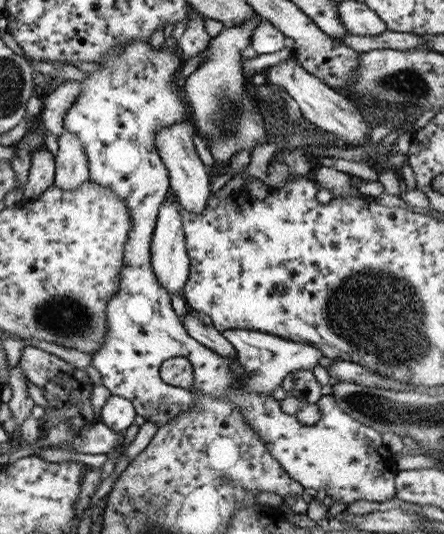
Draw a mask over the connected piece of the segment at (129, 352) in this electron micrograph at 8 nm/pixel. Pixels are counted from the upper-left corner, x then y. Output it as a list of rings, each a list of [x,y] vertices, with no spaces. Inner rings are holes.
[[[134,41],[124,47],[115,47],[113,51],[103,55],[98,63],[98,69],[88,73],[88,78],[80,82],[82,84],[80,95],[63,117],[64,131],[73,133],[83,145],[89,179],[101,185],[101,188],[110,188],[117,198],[125,203],[131,221],[131,228],[124,244],[123,265],[118,272],[118,288],[112,298],[108,298],[104,308],[104,342],[100,343],[100,349],[90,354],[91,367],[98,371],[102,386],[111,395],[126,398],[133,406],[136,415],[143,417],[146,422],[156,424],[158,428],[176,419],[176,415],[180,413],[190,413],[190,409],[198,403],[197,399],[200,396],[222,398],[228,405],[236,405],[244,421],[248,422],[257,435],[265,441],[265,446],[272,457],[303,488],[324,489],[325,495],[331,497],[333,501],[346,504],[358,499],[388,501],[395,495],[395,477],[399,470],[394,462],[393,451],[386,447],[376,430],[362,425],[340,410],[331,394],[323,395],[314,404],[320,419],[314,425],[302,425],[296,420],[295,415],[288,416],[282,413],[279,403],[272,396],[259,395],[243,389],[230,370],[234,357],[220,357],[186,334],[181,321],[176,318],[176,313],[172,310],[170,296],[158,285],[156,275],[152,274],[149,252],[151,235],[157,211],[165,199],[167,189],[170,188],[168,170],[154,147],[155,131],[160,126],[182,122],[187,115],[187,105],[183,102],[181,82],[178,80],[183,59],[178,50],[170,50],[168,44],[163,44],[159,49],[152,49],[147,42]],[[170,357],[186,357],[190,362],[193,377],[190,389],[171,386],[157,376],[160,363]]]

